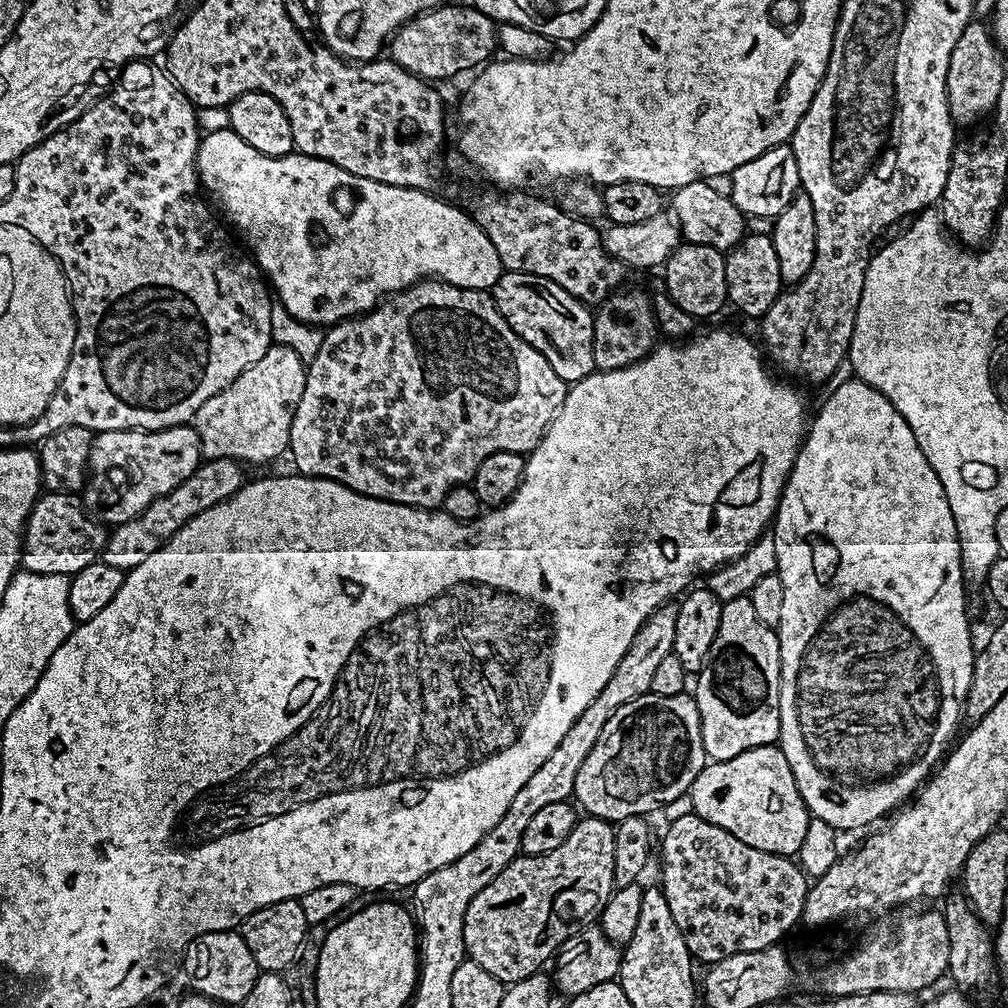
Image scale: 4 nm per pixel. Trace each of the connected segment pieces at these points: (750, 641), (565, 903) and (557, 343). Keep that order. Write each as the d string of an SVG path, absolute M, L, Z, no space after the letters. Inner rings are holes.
M748 595L722 603L722 622L708 661L694 680L694 699L698 706L704 754L709 761L729 760L751 748L776 744L780 739L780 638L777 629L766 626Z
M585 815L583 818L577 819L574 830L570 830L570 838L566 838L562 842L562 846L554 846L554 850L550 850L550 854L542 854L541 856L525 856L523 854L516 857L516 859L510 861L506 867L502 870L502 874L498 874L498 878L494 878L494 882L490 882L490 886L486 886L482 890L478 890L478 894L474 894L474 898L470 902L470 906L466 910L466 918L464 919L464 950L465 953L470 957L474 962L478 962L478 966L482 966L482 970L490 970L490 974L494 974L494 978L501 980L503 984L510 985L518 983L522 978L527 976L535 976L541 971L540 968L544 963L551 961L555 957L558 949L563 945L564 941L568 939L570 933L579 925L581 922L579 920L584 920L587 916L595 917L599 913L600 909L604 907L604 903L608 900L609 896L612 895L614 889L616 888L616 883L614 882L614 842L616 841L616 829L611 823L607 820L600 820L596 816Z
M501 271L500 282L494 289L496 309L521 338L546 362L550 362L554 374L571 386L597 371L594 362L593 309L578 298L566 294L562 286L542 278L538 274Z

